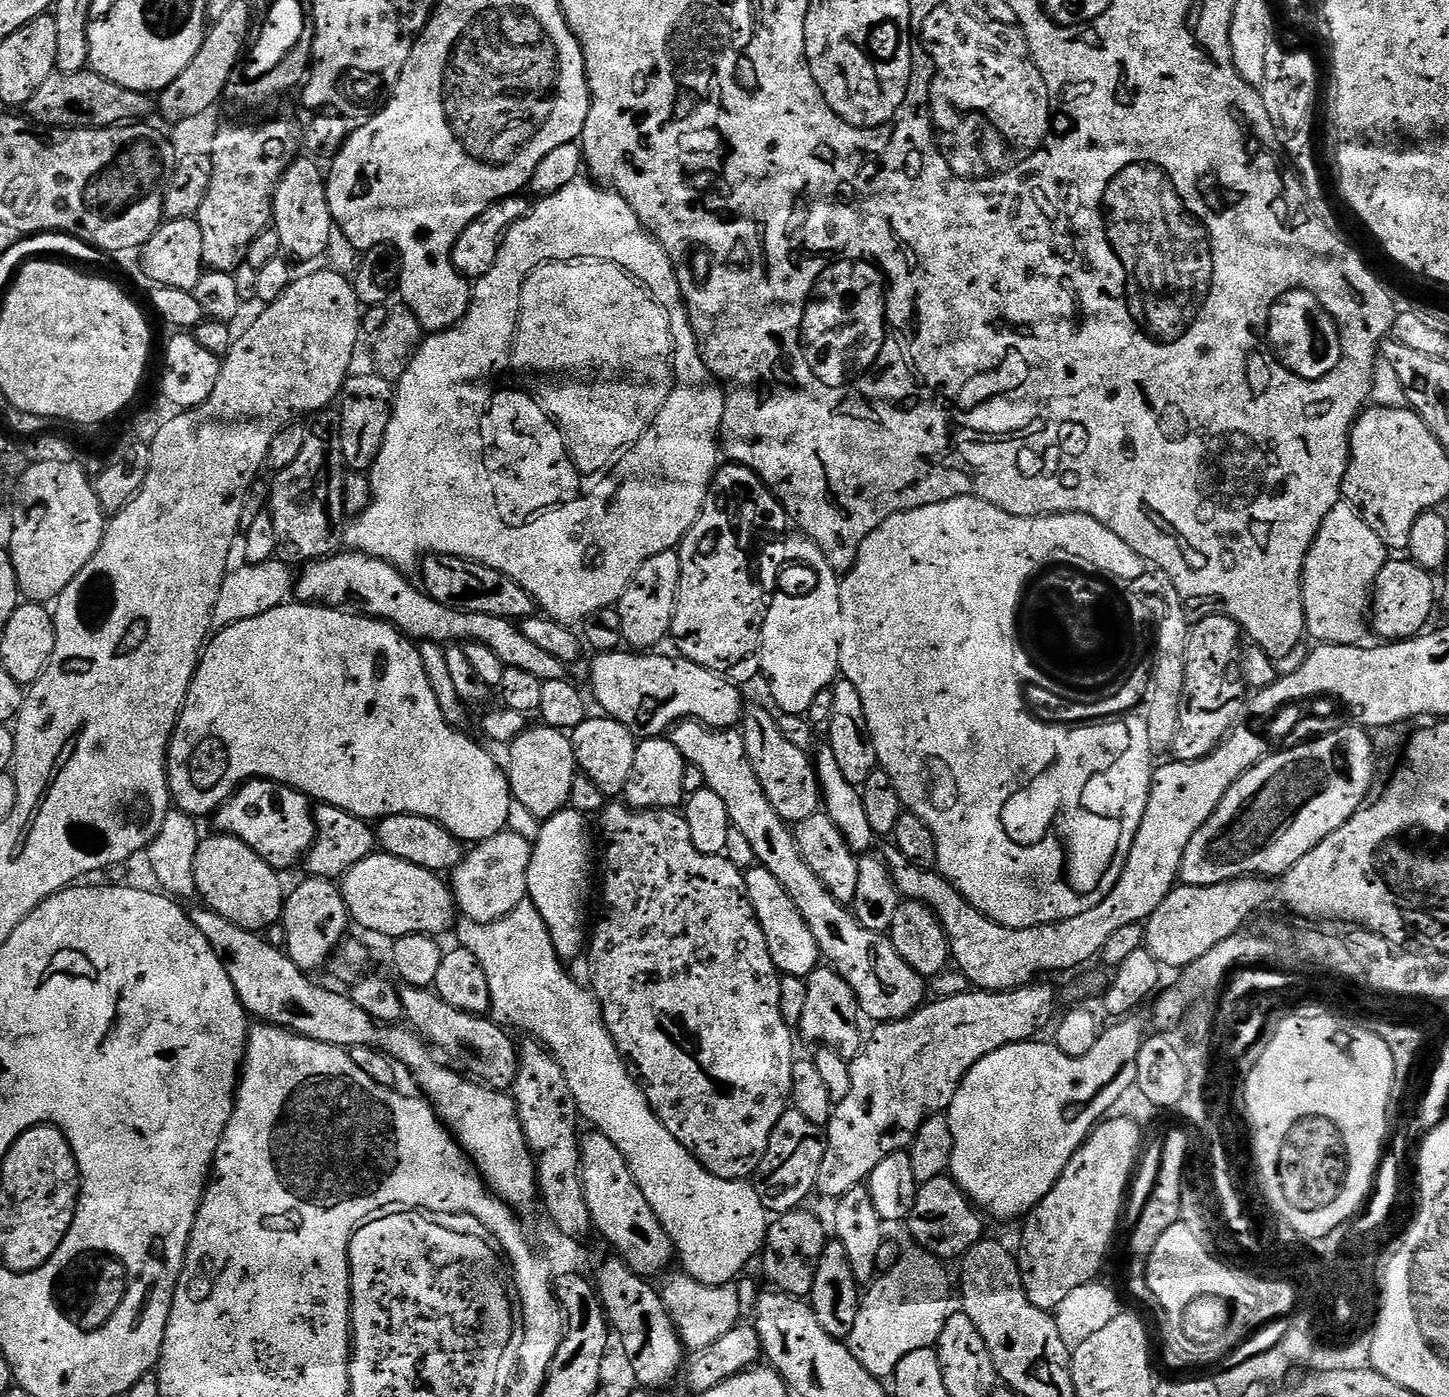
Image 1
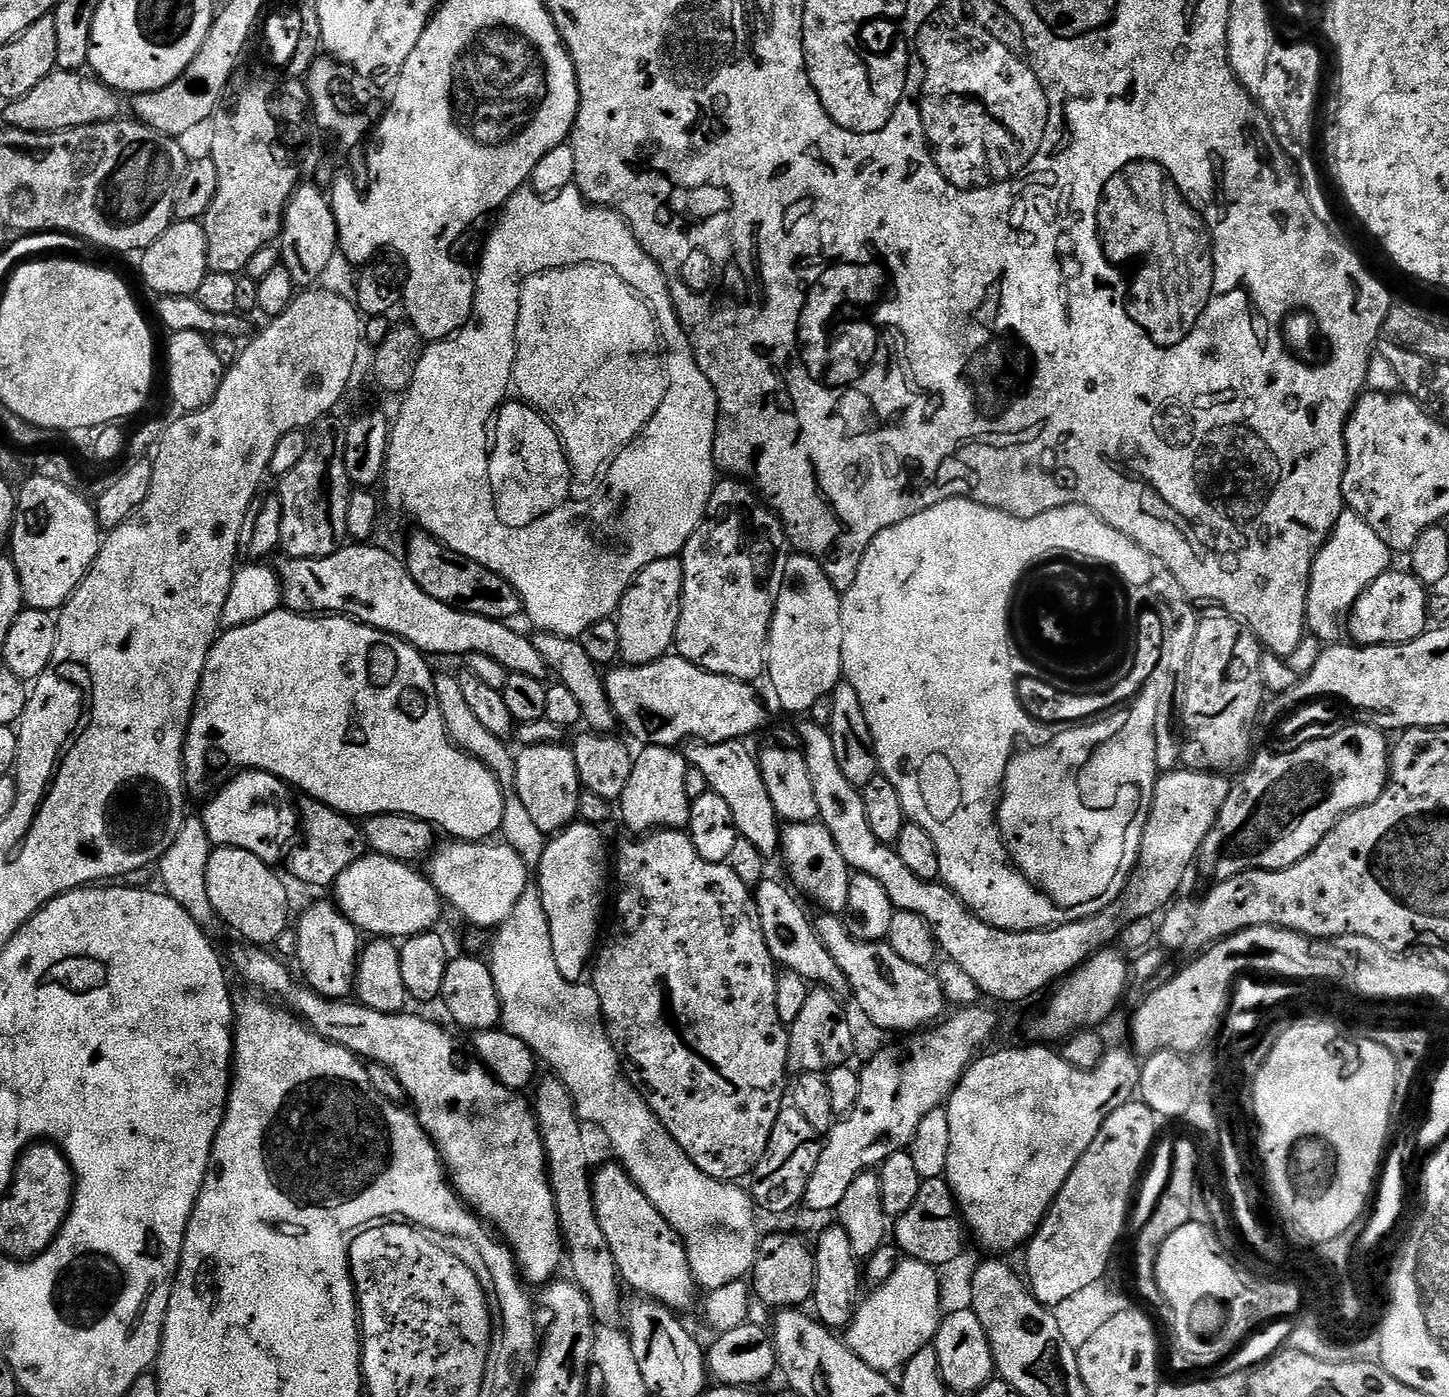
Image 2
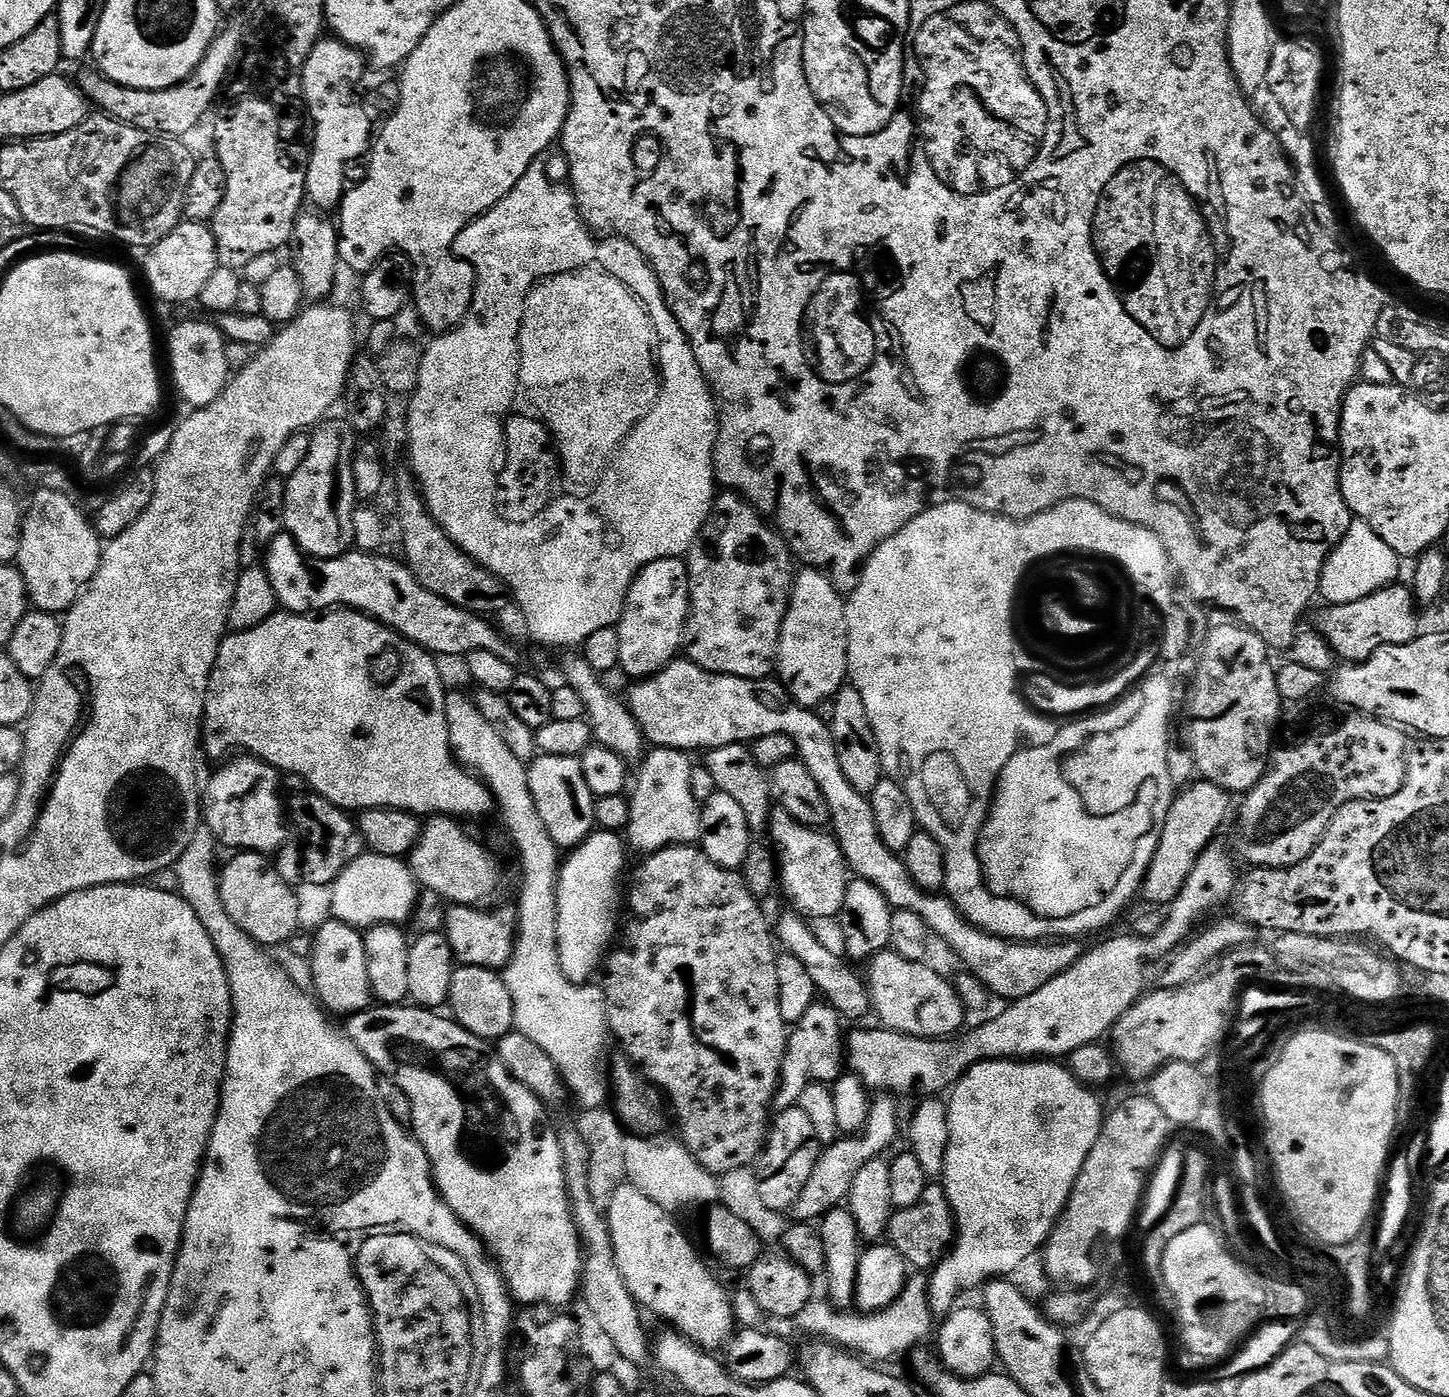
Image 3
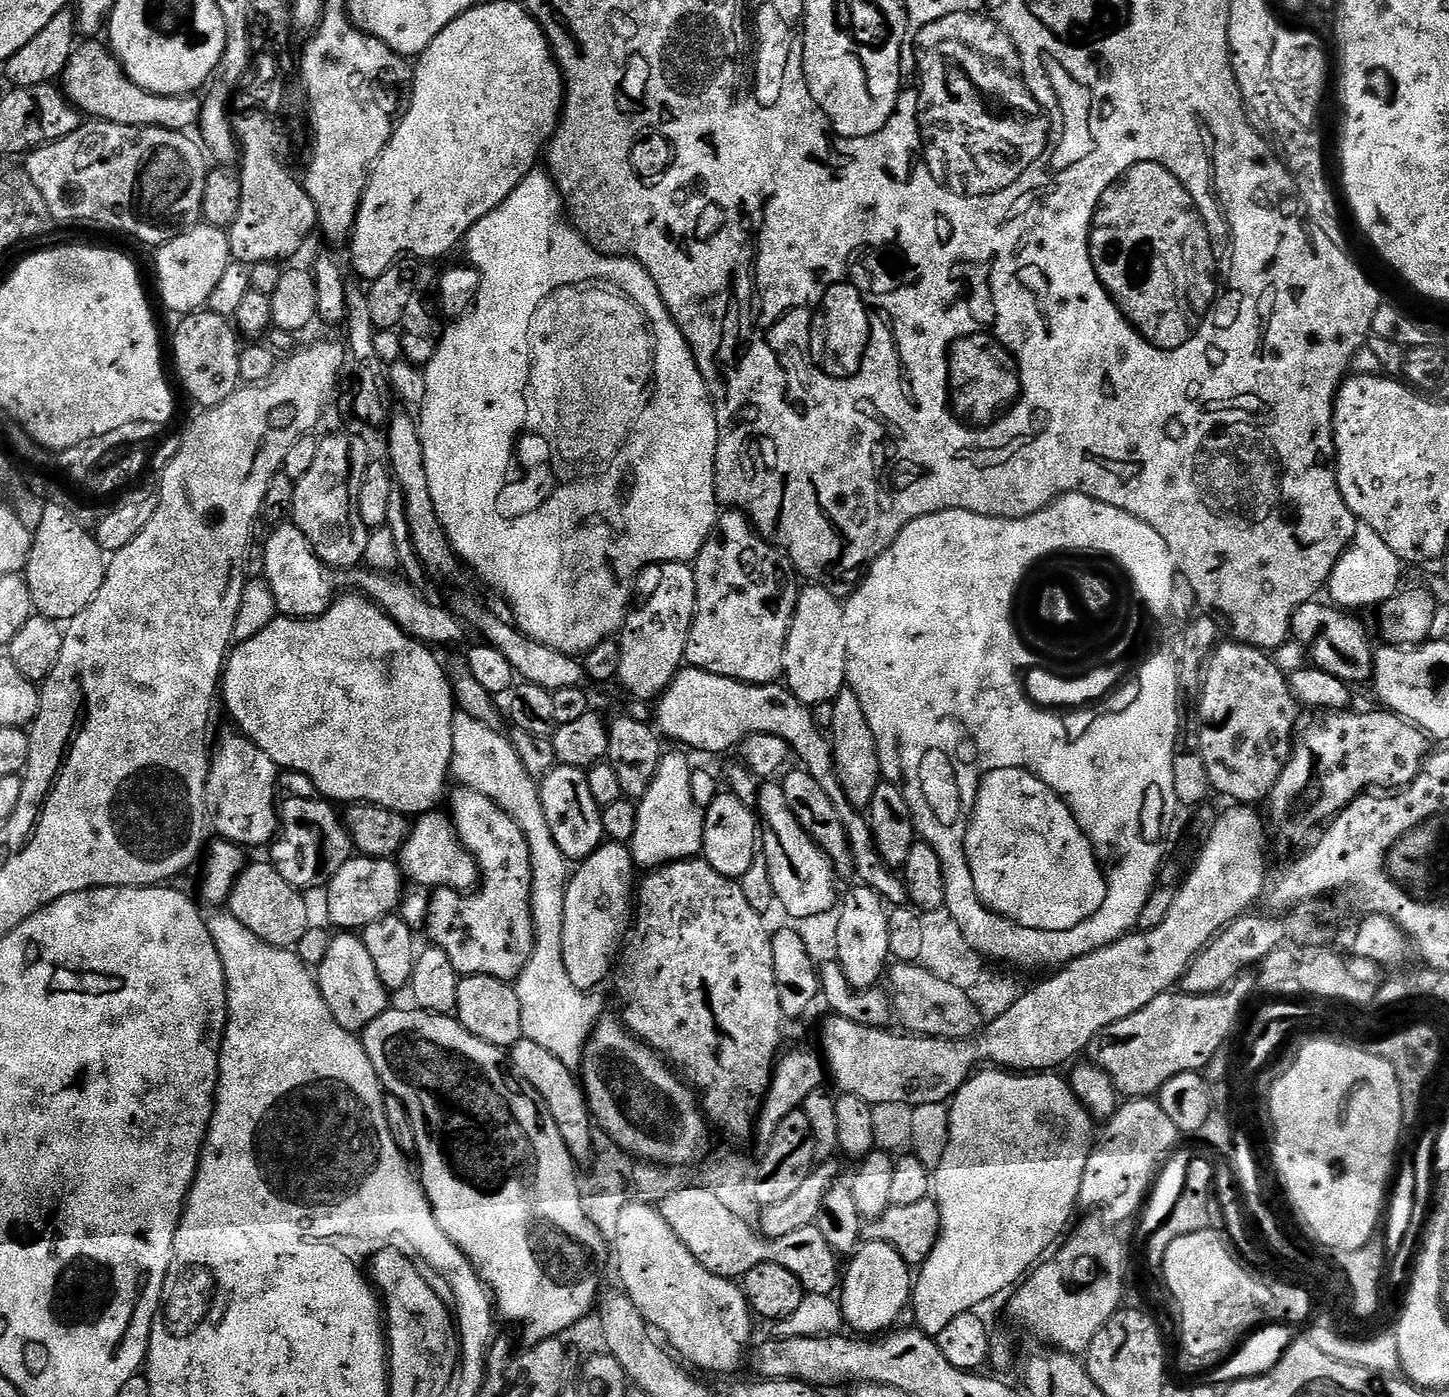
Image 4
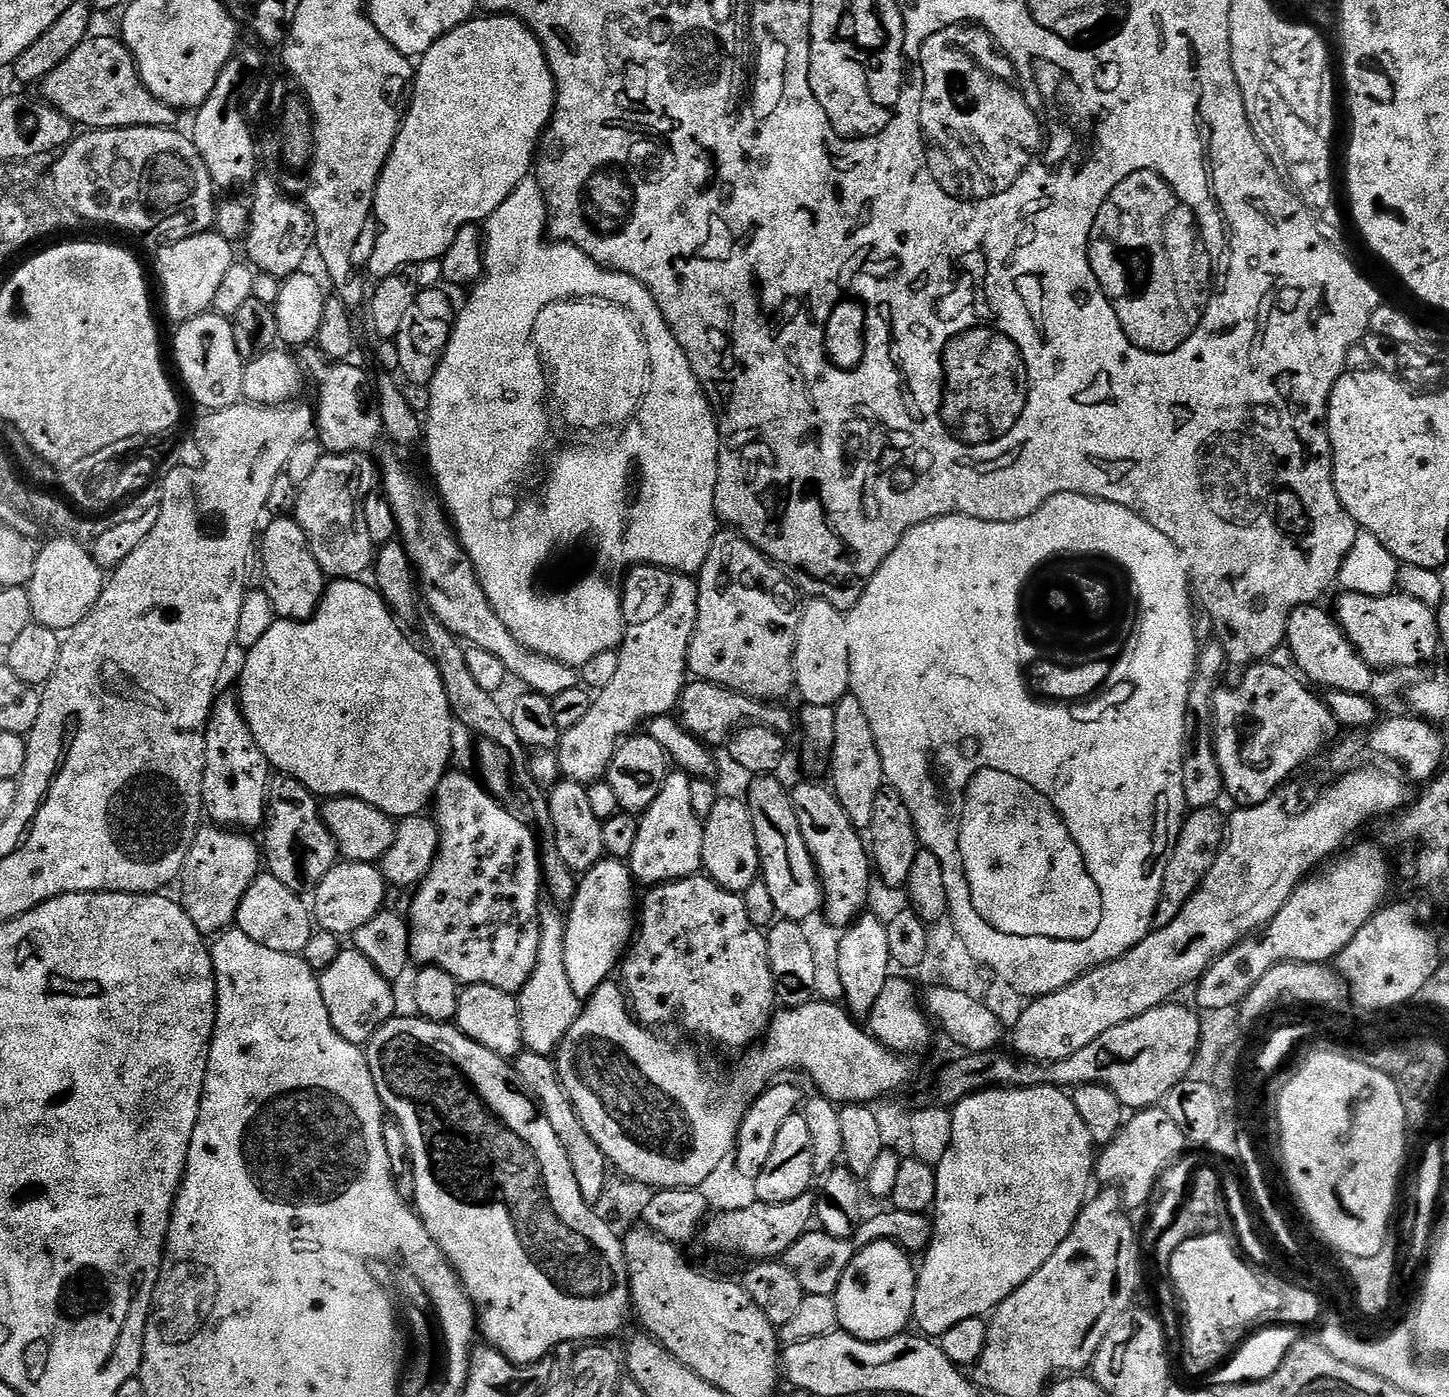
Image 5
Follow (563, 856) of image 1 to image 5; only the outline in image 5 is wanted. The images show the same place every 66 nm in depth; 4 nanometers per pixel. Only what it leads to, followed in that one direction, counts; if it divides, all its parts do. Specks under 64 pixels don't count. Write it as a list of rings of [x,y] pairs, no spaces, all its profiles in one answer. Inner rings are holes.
[[[605,858],[593,866],[589,872],[583,873],[576,887],[576,897],[570,905],[566,916],[566,978],[570,978],[570,986],[574,994],[581,998],[591,996],[599,984],[609,979],[608,971],[619,965],[624,952],[634,936],[636,928],[636,905],[634,906],[635,881],[631,869],[625,861]]]

